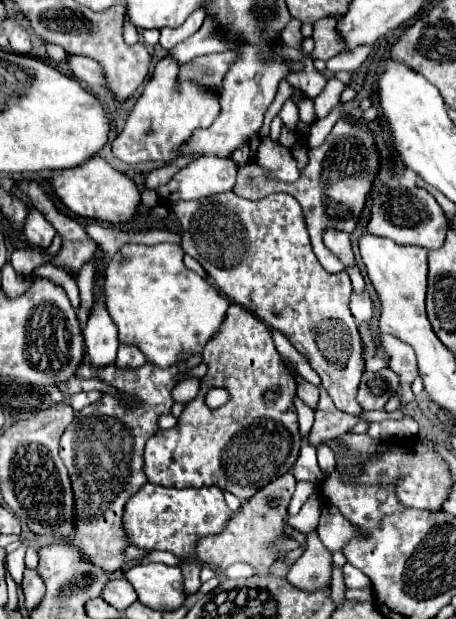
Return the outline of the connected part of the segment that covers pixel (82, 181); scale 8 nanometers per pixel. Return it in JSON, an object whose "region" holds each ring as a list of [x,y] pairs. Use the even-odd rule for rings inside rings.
{"region":[[[92,156],[92,160],[86,160],[82,166],[76,166],[76,168],[50,172],[46,180],[50,182],[50,190],[54,192],[54,196],[62,204],[66,204],[74,214],[90,216],[106,222],[122,222],[122,224],[136,220],[136,212],[140,204],[140,192],[136,184],[128,176],[116,172],[100,156]]]}

